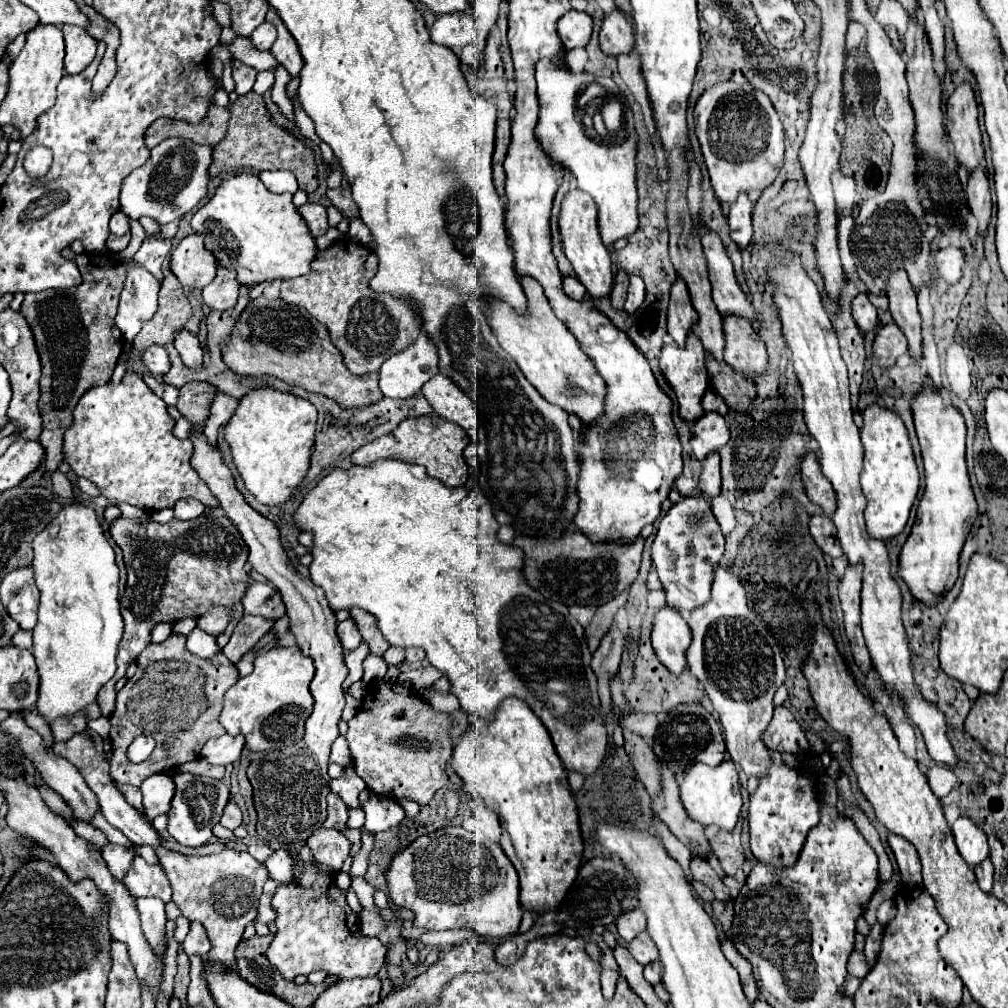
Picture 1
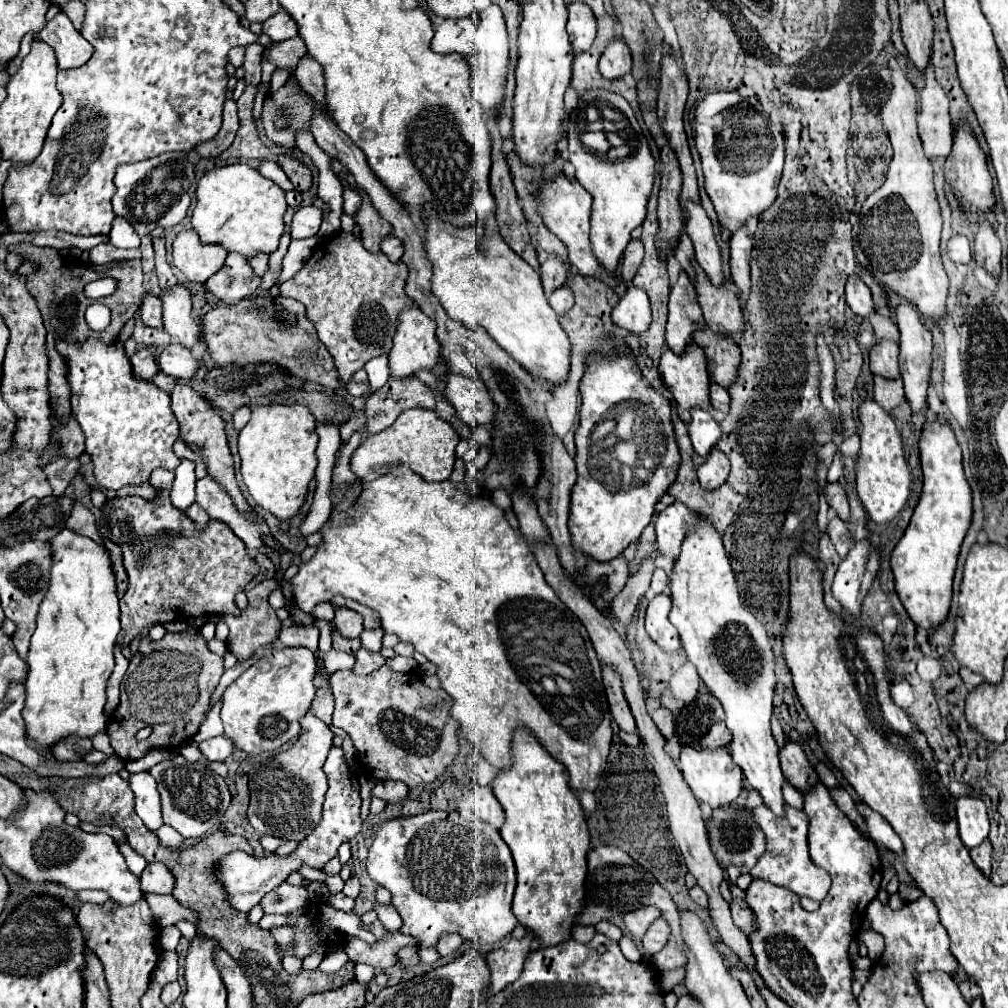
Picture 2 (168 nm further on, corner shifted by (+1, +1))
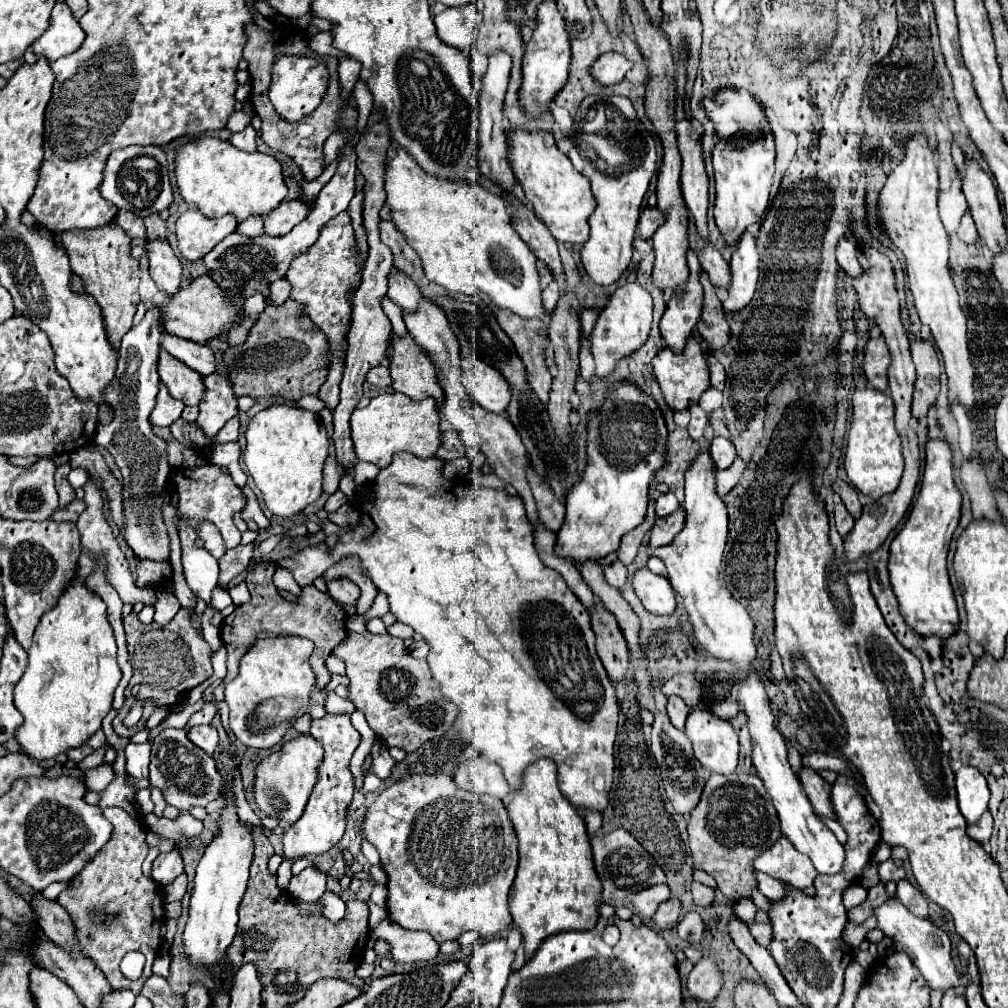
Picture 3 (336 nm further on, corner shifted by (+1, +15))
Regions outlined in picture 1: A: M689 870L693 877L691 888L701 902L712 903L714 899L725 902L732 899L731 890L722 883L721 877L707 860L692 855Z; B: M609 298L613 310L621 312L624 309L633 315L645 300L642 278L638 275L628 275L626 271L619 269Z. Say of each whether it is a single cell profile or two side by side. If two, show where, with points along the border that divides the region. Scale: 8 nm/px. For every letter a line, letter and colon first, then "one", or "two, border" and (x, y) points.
A: two, border (693, 881), (701, 881), (713, 893), (715, 898)
B: two, border (629, 275), (623, 304), (624, 308)

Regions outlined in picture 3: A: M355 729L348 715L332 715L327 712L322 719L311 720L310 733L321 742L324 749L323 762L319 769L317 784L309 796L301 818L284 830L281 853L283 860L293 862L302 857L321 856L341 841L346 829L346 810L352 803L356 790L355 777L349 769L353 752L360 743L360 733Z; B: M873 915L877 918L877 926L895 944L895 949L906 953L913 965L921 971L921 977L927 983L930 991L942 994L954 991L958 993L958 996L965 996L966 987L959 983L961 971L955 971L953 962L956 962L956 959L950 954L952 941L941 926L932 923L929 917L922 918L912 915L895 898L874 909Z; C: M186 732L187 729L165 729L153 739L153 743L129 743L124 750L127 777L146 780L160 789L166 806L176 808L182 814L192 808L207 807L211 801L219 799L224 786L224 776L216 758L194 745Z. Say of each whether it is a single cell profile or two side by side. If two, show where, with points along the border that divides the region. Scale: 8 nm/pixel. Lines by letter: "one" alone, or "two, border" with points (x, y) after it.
A: one
B: one
C: two, border (151, 744), (150, 759), (147, 767), (148, 781)

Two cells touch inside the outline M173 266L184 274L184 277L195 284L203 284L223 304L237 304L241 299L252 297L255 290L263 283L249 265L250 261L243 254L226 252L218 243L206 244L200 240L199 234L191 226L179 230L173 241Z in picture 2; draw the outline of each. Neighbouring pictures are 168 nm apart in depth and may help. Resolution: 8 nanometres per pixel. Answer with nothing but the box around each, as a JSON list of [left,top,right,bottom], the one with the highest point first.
[[173,226,229,284],[203,252,264,305]]

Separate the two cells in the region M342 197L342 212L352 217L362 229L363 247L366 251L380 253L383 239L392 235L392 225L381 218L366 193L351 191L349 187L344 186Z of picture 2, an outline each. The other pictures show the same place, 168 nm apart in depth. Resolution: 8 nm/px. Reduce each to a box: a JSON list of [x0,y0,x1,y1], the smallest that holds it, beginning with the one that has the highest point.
[[342,186,362,220],[355,192,392,253]]

